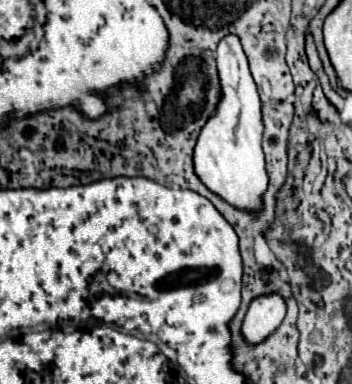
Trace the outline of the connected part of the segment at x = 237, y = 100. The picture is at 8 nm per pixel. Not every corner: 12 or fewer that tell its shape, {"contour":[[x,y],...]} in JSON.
{"contour":[[237,37],[217,47],[221,97],[197,177],[237,209],[267,189],[263,115]]}

